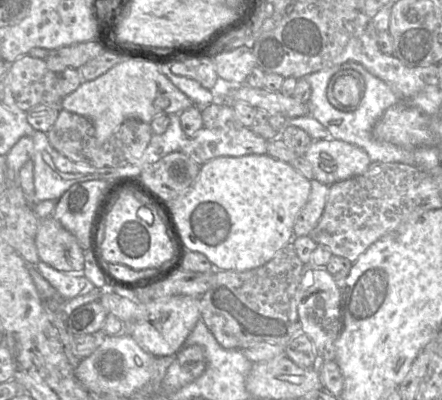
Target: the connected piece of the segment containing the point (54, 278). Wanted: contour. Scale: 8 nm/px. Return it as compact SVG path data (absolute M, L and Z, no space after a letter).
M39 261L35 267L55 288L61 300L68 301L94 288L82 273L62 273L42 261Z

